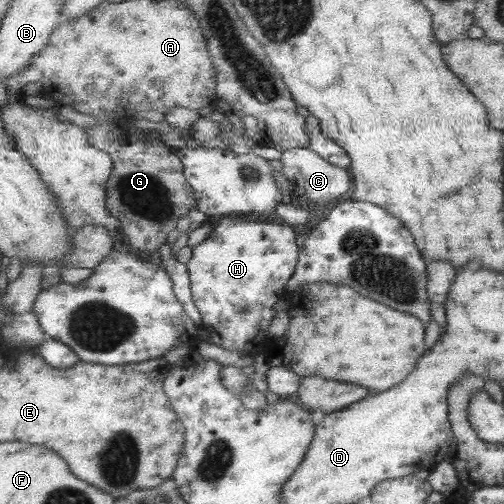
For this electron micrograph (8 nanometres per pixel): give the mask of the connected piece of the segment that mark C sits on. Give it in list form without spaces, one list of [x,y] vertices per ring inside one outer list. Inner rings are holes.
[[[292,148],[282,153],[280,157],[284,176],[295,186],[297,193],[302,195],[312,206],[327,204],[351,190],[351,176],[347,169],[339,168],[319,156],[315,150],[307,148]]]

